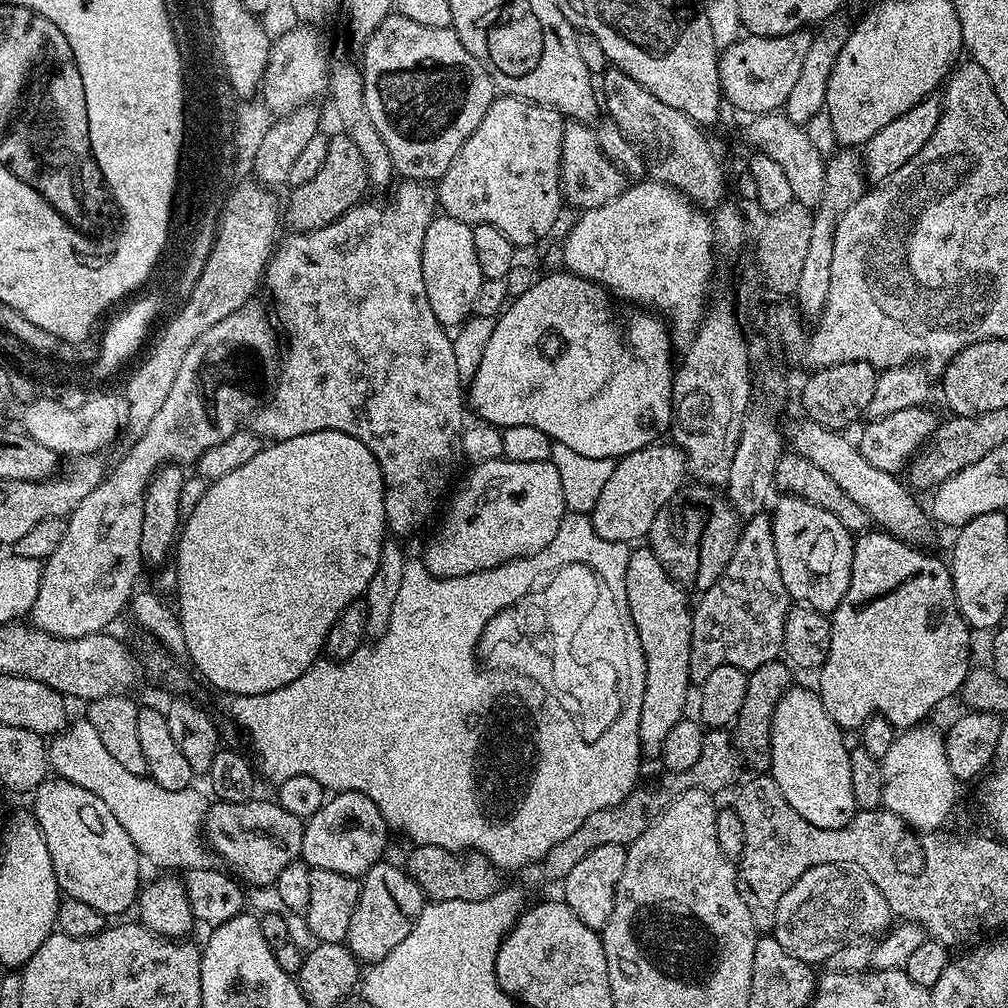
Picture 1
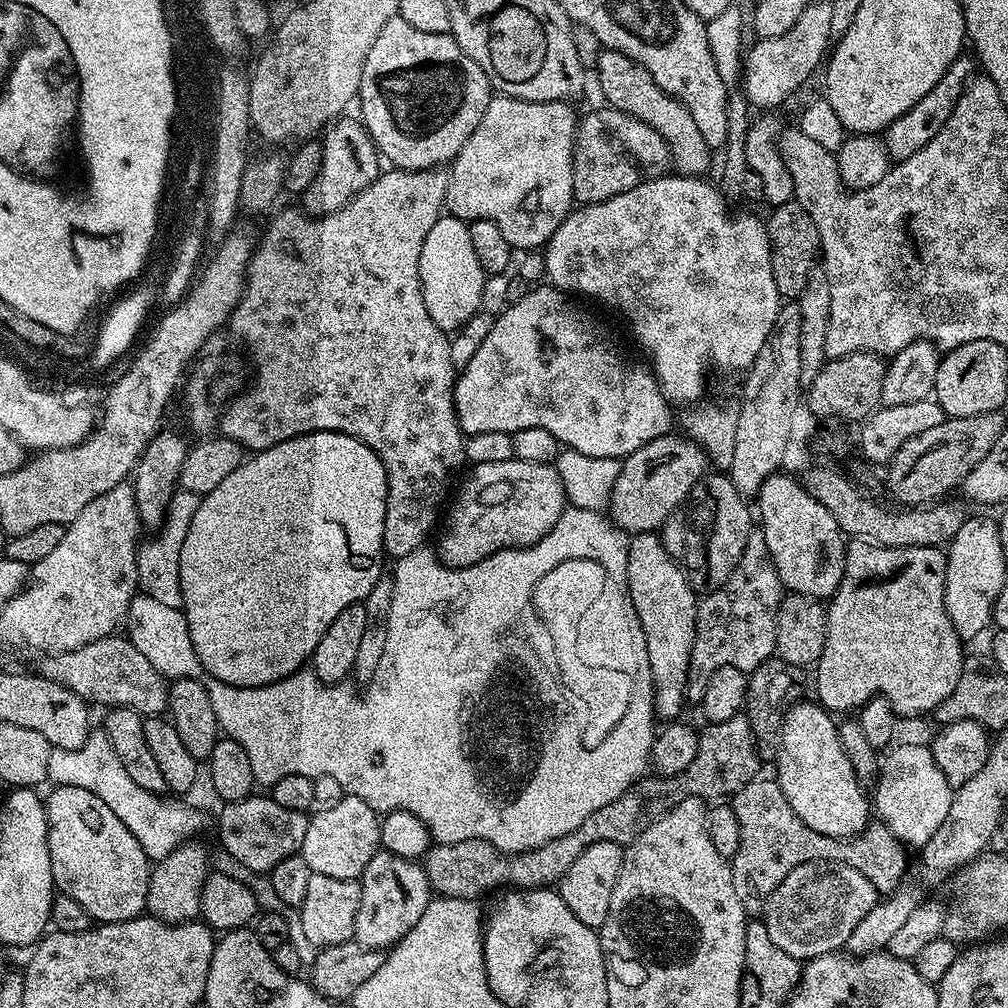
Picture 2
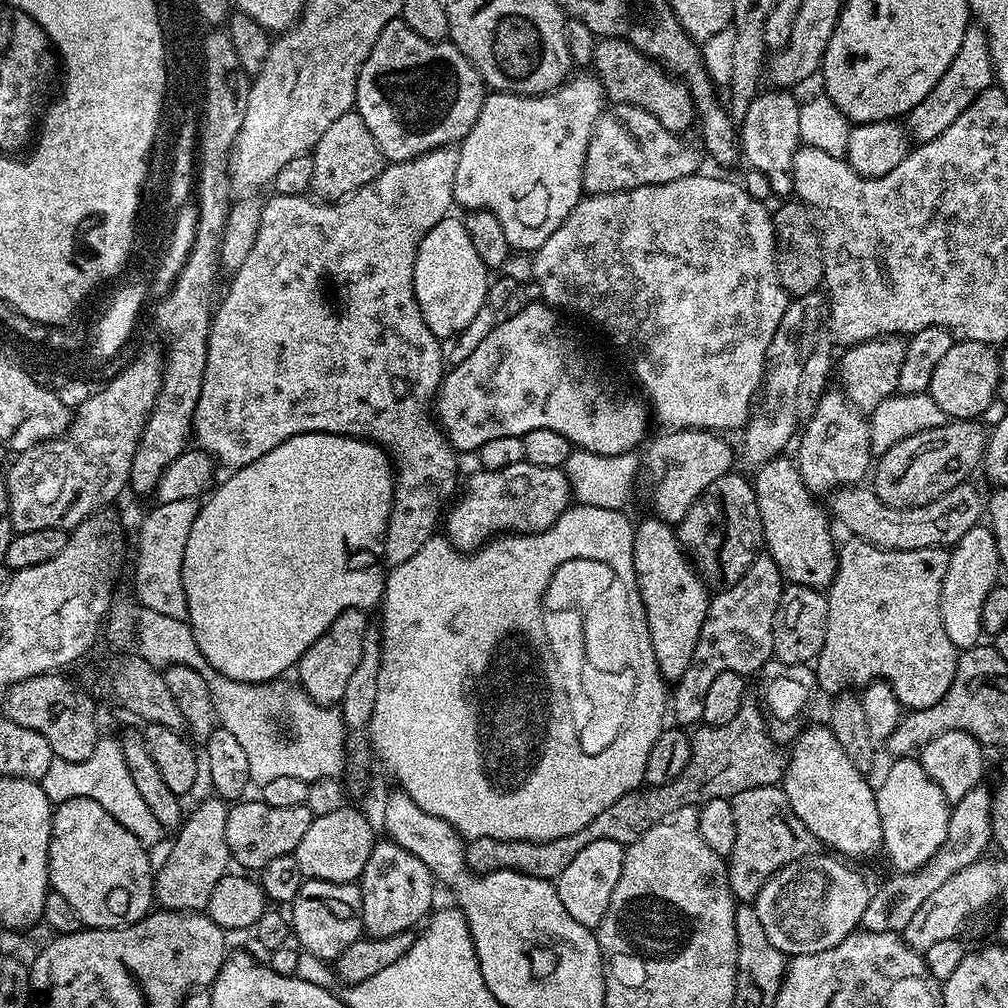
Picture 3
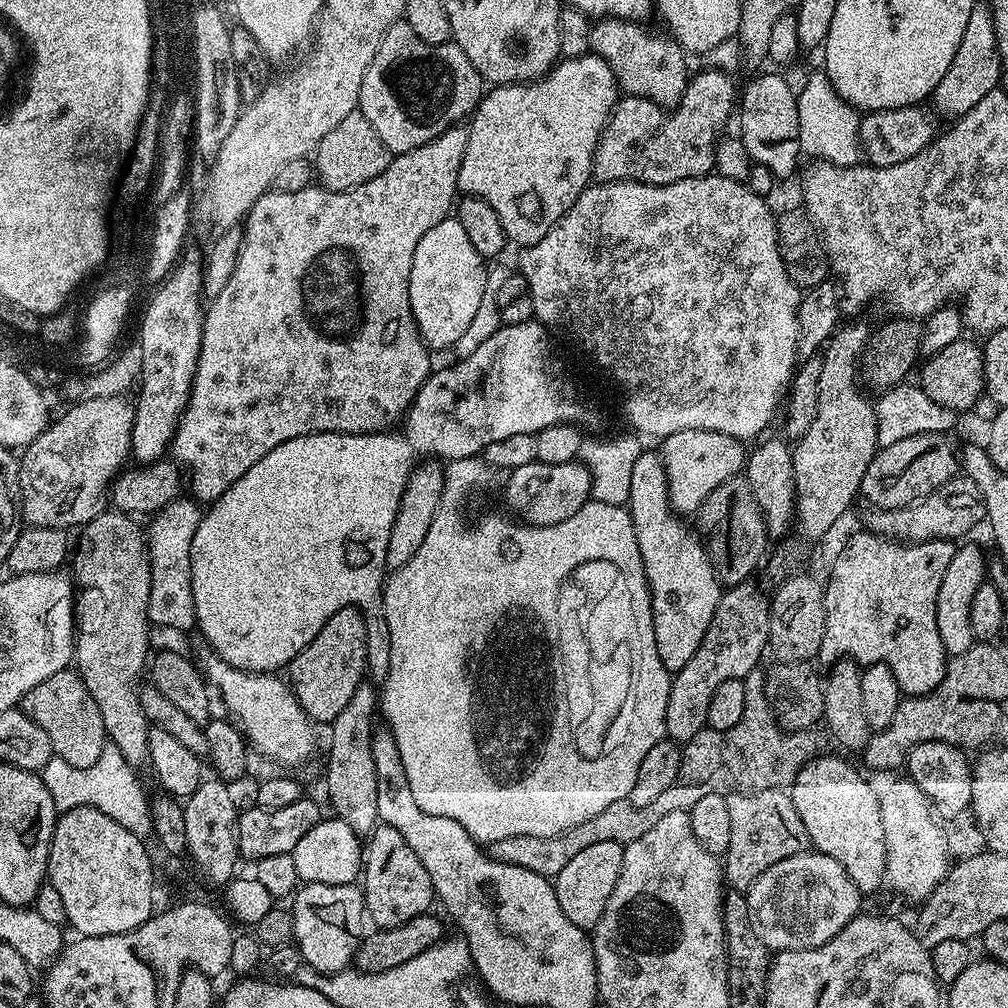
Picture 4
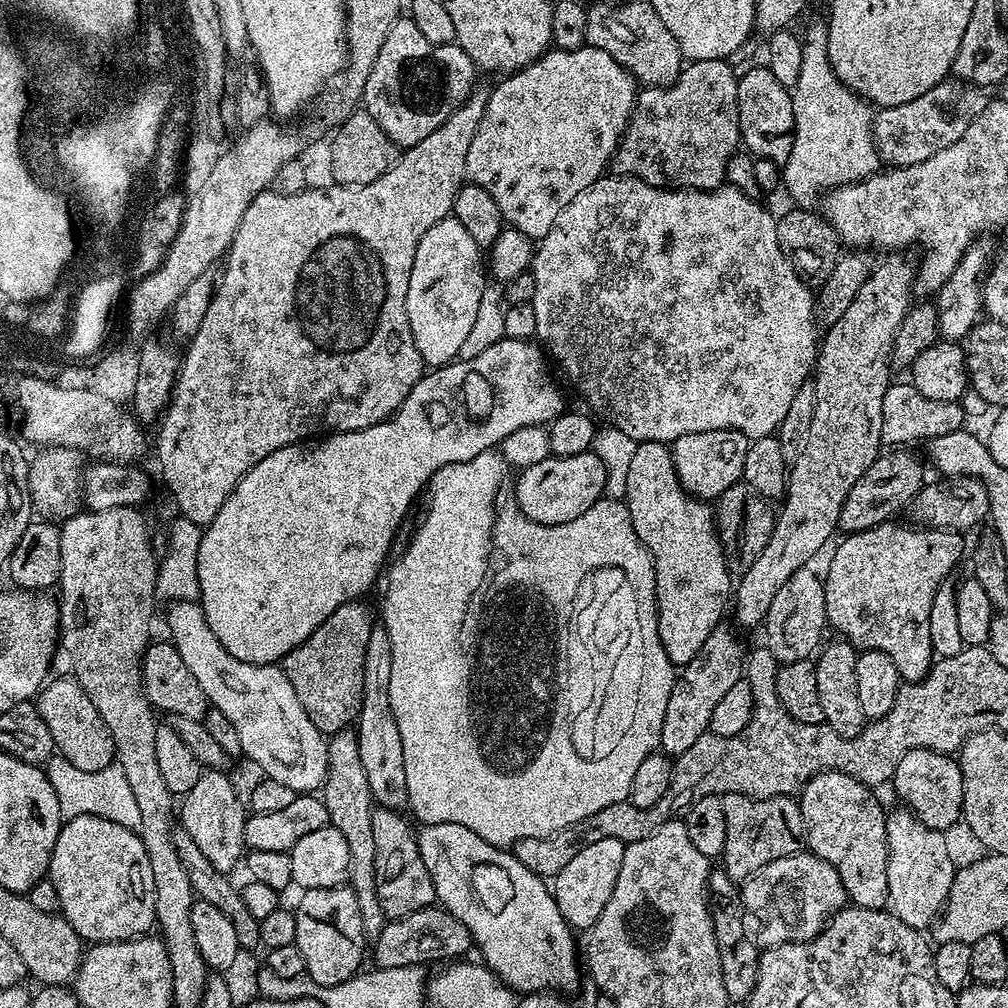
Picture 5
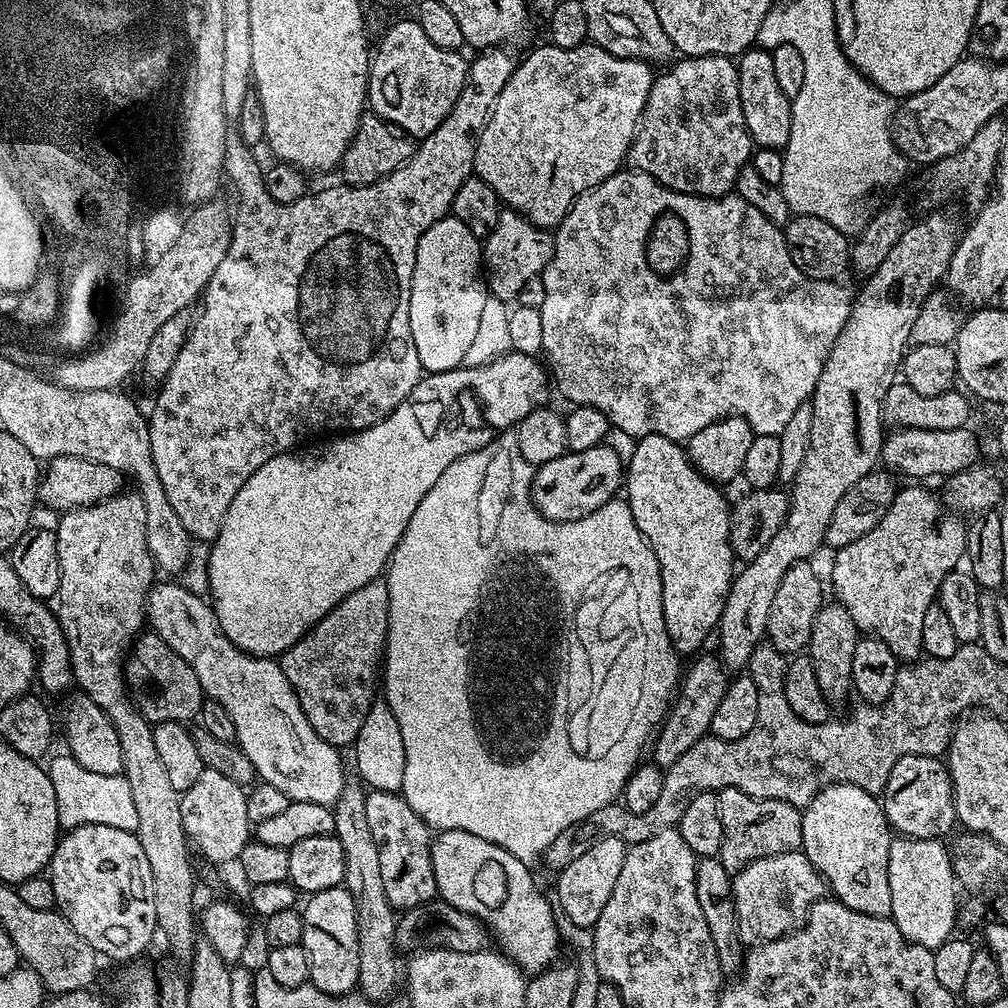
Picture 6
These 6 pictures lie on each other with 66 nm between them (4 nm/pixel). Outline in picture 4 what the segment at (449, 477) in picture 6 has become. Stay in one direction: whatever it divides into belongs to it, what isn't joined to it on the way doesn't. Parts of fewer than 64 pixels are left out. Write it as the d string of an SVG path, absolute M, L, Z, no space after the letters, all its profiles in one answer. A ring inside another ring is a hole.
M467 456L461 460L447 461L444 468L444 493L440 499L438 510L434 514L434 522L430 522L430 530L426 530L426 538L422 546L406 566L395 569L387 577L382 593L382 603L386 614L386 626L390 626L390 674L382 685L382 695L378 704L385 716L387 727L392 729L394 740L398 742L398 754L402 754L402 766L406 770L406 778L410 782L410 790L414 793L414 802L422 806L430 814L438 814L442 818L454 818L458 826L462 826L478 842L491 842L510 838L514 834L534 834L535 836L553 836L562 834L582 822L586 818L594 818L606 806L619 800L628 799L630 790L634 790L634 781L638 779L638 769L642 767L642 758L666 736L666 702L670 702L670 686L673 673L666 670L662 658L658 658L658 650L650 650L644 659L644 685L638 690L638 718L632 723L631 735L626 742L617 744L617 750L606 758L588 760L581 756L576 748L574 727L570 720L564 720L564 704L560 704L560 696L556 696L556 672L552 672L552 648L550 622L553 609L558 605L556 595L564 583L569 583L570 577L577 568L595 565L603 562L614 567L624 564L632 576L636 576L636 588L645 597L648 596L648 579L642 566L642 558L638 550L638 538L634 538L634 522L625 505L604 505L589 502L578 510L566 522L558 522L550 526L536 526L507 520L504 516L484 516L477 524L468 524L464 517L464 503L468 500L468 492L476 492L488 484L490 469L480 456ZM462 622L496 622L496 640L484 644L477 635L462 630L464 626L456 626Z

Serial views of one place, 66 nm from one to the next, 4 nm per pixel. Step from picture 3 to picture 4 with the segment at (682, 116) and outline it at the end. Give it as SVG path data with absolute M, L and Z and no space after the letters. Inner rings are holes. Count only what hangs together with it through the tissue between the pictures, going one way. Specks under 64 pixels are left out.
M600 18L593 23L592 33L590 34L590 52L593 56L601 56L603 60L610 66L610 70L614 74L616 79L616 87L619 89L623 95L626 96L645 96L647 100L653 100L655 104L660 105L662 108L667 108L669 110L676 107L680 103L680 95L688 88L688 81L690 79L690 71L688 72L688 64L684 59L686 59L686 53L675 40L669 38L667 35L659 36L656 32L651 32L650 29L644 28L643 23L633 22L631 20L617 20L615 18Z

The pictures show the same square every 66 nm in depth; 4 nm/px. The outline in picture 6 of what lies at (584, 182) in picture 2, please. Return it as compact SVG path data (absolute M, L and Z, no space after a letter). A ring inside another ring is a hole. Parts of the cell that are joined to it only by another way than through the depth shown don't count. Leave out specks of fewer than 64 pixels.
M690 56L680 61L665 76L657 75L646 98L640 126L628 151L627 163L635 171L650 174L662 186L691 196L726 196L735 189L736 179L752 159L754 145L746 130L738 90L737 61L727 56Z

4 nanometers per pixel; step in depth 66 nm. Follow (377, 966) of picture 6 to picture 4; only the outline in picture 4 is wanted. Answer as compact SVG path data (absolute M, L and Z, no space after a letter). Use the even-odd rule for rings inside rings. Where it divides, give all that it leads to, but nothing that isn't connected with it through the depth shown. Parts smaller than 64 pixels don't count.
M365 682L354 690L350 703L342 709L342 714L332 721L332 741L328 744L328 800L339 819L344 820L360 837L364 838L376 827L378 814L378 774L374 774L374 754L372 753L372 719L378 716L378 692L371 683Z

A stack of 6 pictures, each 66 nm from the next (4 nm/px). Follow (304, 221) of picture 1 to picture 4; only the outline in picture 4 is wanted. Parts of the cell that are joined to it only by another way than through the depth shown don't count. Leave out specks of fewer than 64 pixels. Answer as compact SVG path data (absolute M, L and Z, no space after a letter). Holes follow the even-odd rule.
M357 110L347 114L317 145L314 151L314 172L323 187L332 192L348 192L370 182L370 178L378 178L392 157L393 153L388 151L382 138L378 138L378 130L374 130L374 126L370 126L370 122L366 122L363 114Z

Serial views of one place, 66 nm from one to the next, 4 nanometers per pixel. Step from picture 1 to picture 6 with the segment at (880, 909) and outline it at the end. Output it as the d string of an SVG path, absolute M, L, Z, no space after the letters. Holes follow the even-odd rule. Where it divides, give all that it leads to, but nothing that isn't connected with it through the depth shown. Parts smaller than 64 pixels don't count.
M797 850L750 862L732 878L732 897L736 907L736 925L745 945L777 940L804 923L810 906L825 899L824 879L812 863Z

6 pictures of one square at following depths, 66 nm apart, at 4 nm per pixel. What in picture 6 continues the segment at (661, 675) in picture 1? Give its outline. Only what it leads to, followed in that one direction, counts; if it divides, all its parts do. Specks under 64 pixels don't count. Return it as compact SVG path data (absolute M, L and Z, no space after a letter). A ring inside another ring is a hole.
M641 436L635 441L635 448L626 460L626 499L630 506L630 514L634 514L634 522L638 526L638 530L646 538L646 542L654 550L654 558L658 558L660 563L660 573L662 574L662 614L664 615L664 625L666 626L666 634L670 638L670 642L674 646L674 650L678 654L684 652L692 652L696 654L701 651L700 648L708 640L708 635L717 631L720 619L722 618L722 610L726 606L726 598L728 592L732 588L732 577L734 575L734 553L730 543L730 522L732 515L730 513L730 500L723 496L721 489L705 477L696 469L695 464L688 458L687 451L677 441L666 438L665 436Z

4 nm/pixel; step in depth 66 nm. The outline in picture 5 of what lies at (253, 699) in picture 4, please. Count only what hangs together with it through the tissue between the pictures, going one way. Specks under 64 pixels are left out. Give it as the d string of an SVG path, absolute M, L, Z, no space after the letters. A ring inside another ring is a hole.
M178 601L169 603L166 609L170 643L182 654L182 662L202 686L209 705L226 714L234 730L238 730L243 755L249 756L267 779L282 782L297 794L319 793L328 778L328 740L310 722L310 714L302 710L302 702L298 702L283 667L279 663L251 664L234 658L210 630L199 603Z

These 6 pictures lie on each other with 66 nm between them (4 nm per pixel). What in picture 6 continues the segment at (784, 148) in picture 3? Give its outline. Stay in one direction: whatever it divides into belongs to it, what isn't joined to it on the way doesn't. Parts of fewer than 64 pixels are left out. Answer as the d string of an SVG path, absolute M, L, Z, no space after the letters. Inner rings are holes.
M753 46L747 52L741 52L736 65L738 70L738 90L742 102L742 114L746 118L746 130L750 134L753 145L761 148L784 149L790 138L790 118L792 117L792 101L782 94L778 82L774 79L774 58L771 51Z

